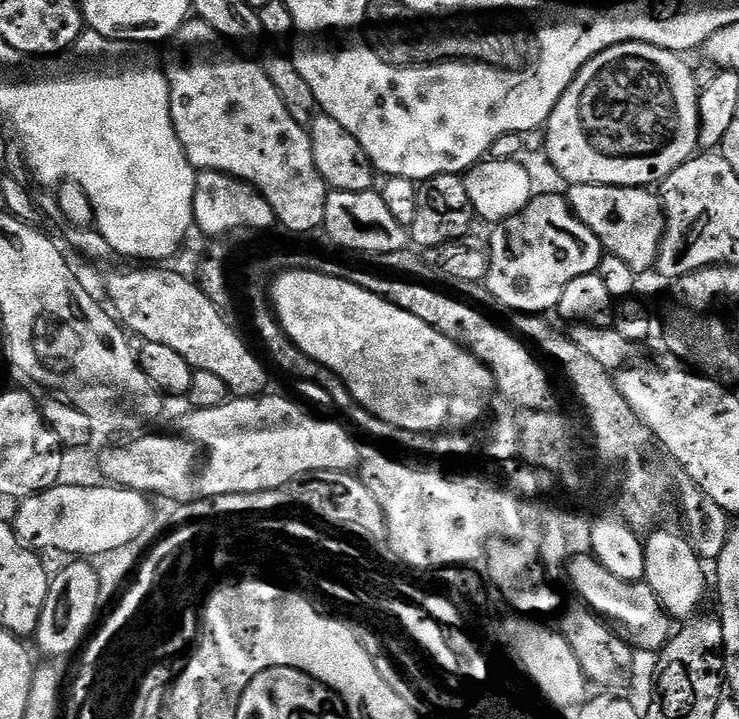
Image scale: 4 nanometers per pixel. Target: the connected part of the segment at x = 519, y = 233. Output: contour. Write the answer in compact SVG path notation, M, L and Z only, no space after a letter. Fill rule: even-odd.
M533 195L523 210L500 221L491 231L486 292L508 308L509 313L551 313L562 298L562 290L566 290L574 278L600 267L602 249L598 238L574 215L563 195Z

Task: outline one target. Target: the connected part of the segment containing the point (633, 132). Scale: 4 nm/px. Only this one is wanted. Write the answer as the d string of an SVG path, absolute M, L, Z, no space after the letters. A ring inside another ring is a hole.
M626 42L618 46L610 46L610 50L602 50L570 82L570 86L562 94L562 98L554 106L550 114L546 131L543 133L544 145L543 151L547 153L549 161L553 164L557 177L562 181L568 180L569 185L574 184L605 184L606 186L626 186L627 188L648 188L649 186L659 185L678 166L682 166L697 155L700 142L700 94L695 86L695 74L693 65L688 65L683 55L662 50L658 46L650 46L642 42Z

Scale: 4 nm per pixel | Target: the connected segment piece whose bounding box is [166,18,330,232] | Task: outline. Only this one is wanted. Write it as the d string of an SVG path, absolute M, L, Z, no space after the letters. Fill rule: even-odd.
M198 18L184 21L170 47L172 57L168 64L166 60L170 118L184 157L201 172L221 172L257 188L270 202L281 229L317 231L324 223L330 189L314 166L311 135L305 125L290 118L263 67L235 56L222 37Z

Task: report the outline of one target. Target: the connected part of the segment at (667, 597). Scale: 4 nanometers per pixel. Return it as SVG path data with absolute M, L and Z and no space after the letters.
M660 526L647 537L644 545L646 570L644 580L652 587L658 602L668 611L673 621L684 622L701 611L700 603L704 600L704 568L705 565L696 552L692 549L688 537L679 532L671 532L668 526Z

